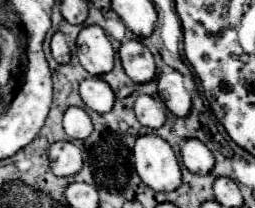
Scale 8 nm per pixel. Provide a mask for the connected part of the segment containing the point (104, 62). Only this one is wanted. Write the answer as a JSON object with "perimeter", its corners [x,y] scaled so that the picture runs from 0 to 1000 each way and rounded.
{"perimeter":[[[388,120],[318,139],[302,178],[302,274],[349,361],[412,361],[443,332],[451,245]]]}

